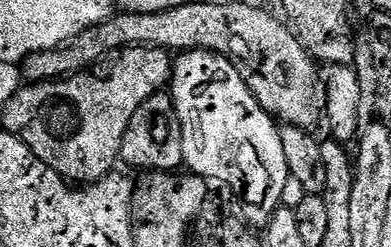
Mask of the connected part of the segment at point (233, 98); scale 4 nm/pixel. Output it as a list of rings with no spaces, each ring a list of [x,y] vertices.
[[[214,52],[180,53],[173,61],[171,95],[177,107],[183,134],[184,167],[195,176],[229,181],[228,191],[233,194],[238,192],[242,202],[249,207],[243,213],[244,219],[253,226],[268,224],[273,211],[282,207],[283,186],[287,186],[289,181],[287,158],[283,158],[278,121],[262,110],[251,90],[247,90],[243,78],[239,78],[235,66],[231,66],[229,60],[216,56]]]

